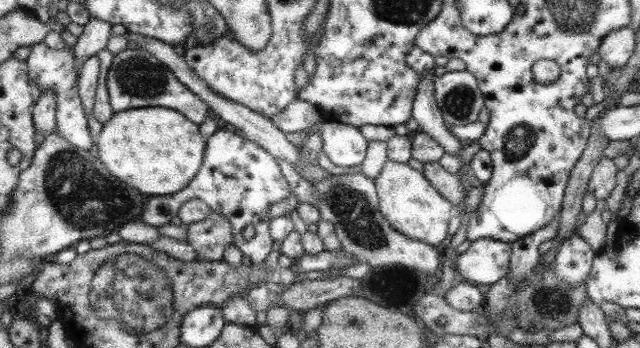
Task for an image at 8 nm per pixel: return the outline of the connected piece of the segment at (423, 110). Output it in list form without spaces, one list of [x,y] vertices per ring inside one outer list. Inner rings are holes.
[[[433,70],[420,71],[418,79],[417,95],[414,97],[410,117],[416,121],[418,130],[426,133],[432,140],[437,141],[444,149],[444,153],[450,153],[460,159],[463,144],[453,137],[443,121],[438,105],[434,100]]]

